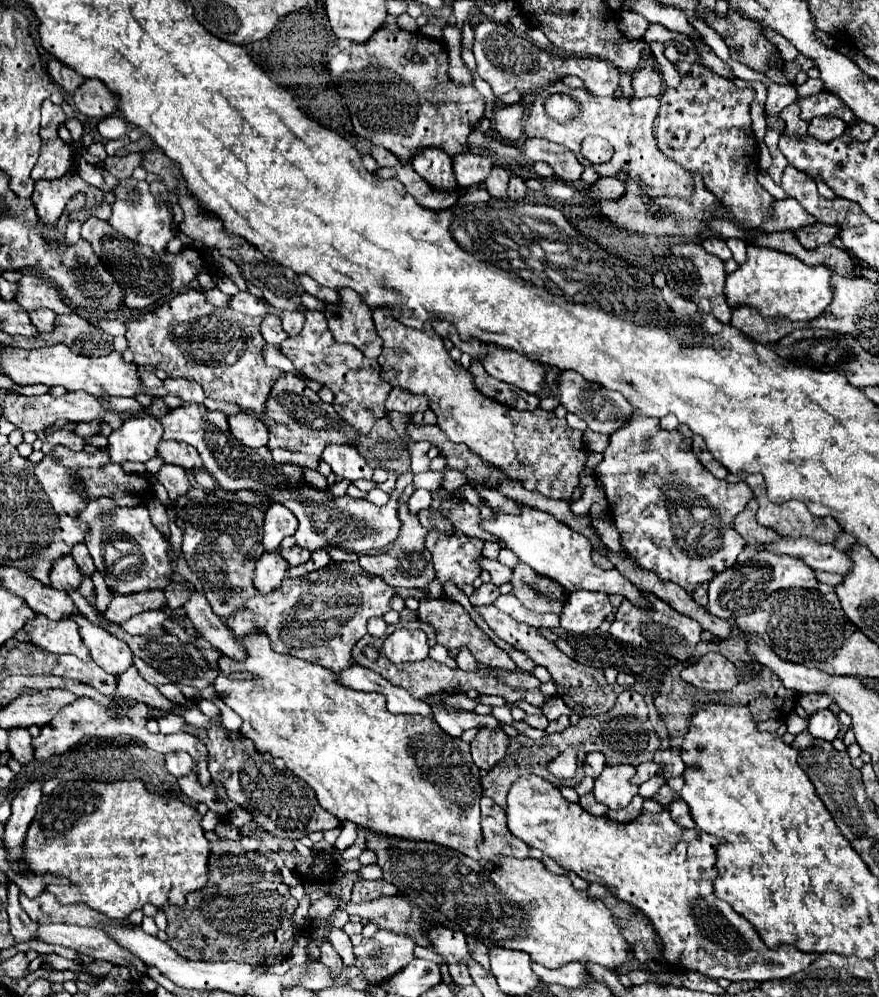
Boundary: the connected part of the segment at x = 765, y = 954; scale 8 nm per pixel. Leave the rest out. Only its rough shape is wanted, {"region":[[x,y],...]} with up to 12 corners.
{"region":[[511,785],[509,831],[641,909],[675,969],[775,981],[817,953],[713,895],[715,837]]}

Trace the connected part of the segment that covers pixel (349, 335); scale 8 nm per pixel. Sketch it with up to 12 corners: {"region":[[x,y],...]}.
{"region":[[351,289],[341,305],[327,305],[329,331],[337,343],[379,357],[371,309]]}

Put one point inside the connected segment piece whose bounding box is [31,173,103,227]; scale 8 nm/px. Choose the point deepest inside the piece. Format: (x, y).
(50, 197)

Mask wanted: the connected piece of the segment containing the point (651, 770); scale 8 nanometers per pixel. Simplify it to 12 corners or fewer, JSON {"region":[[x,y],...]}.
{"region":[[655,761],[637,767],[633,785],[641,785],[659,773]]}

